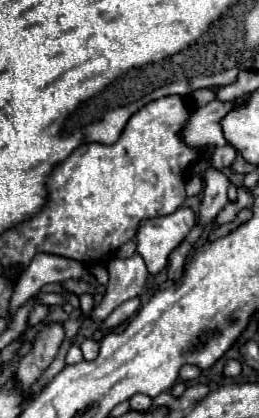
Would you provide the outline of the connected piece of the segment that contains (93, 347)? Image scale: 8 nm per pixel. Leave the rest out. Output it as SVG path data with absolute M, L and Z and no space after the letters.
M83 340L80 344L80 349L83 350L83 358L85 360L93 360L99 354L99 344L95 340Z

